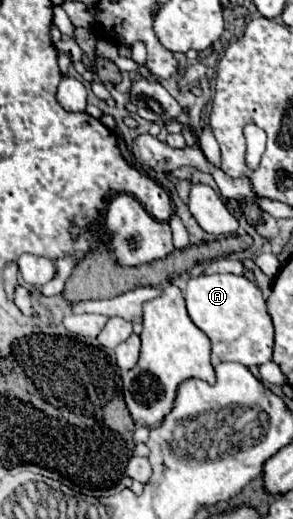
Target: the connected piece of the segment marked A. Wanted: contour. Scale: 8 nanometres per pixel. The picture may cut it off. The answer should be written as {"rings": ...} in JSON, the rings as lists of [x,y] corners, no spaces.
{"rings":[[[199,275],[189,279],[185,303],[191,321],[211,339],[211,365],[235,361],[245,367],[257,367],[271,361],[273,323],[265,307],[263,293],[245,275]]]}

